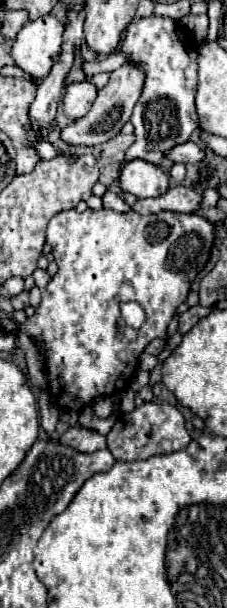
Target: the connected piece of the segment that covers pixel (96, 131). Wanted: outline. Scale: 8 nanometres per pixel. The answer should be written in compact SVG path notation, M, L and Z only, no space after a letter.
M131 61L131 63L125 63L123 67L115 69L109 77L109 83L97 93L97 99L95 99L91 111L83 119L75 121L73 125L69 125L61 131L61 137L65 139L65 143L69 143L69 145L99 145L99 143L109 141L113 135L117 135L121 131L121 127L131 119L133 107L141 97L143 83L145 83L145 71L141 69L141 65L133 65L133 61Z

